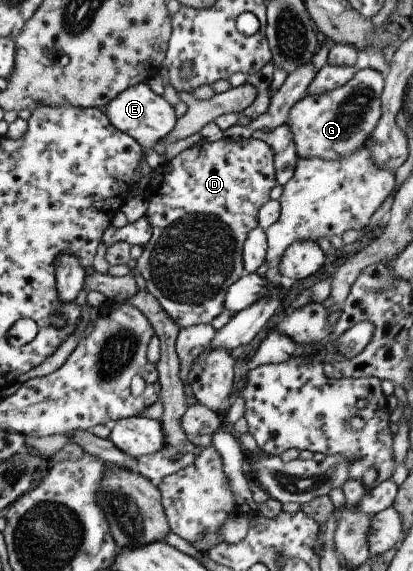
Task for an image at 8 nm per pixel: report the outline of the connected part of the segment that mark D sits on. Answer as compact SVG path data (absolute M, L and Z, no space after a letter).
M222 137L216 141L206 141L201 139L189 148L178 153L174 158L165 160L160 166L150 172L150 185L144 194L147 203L147 211L144 213L147 223L151 225L151 237L142 247L142 253L136 259L135 271L145 280L146 290L157 300L161 309L169 316L169 319L178 325L179 328L185 328L197 324L209 324L219 313L223 311L223 299L229 289L238 277L244 273L242 263L242 247L247 233L250 229L255 229L257 223L257 211L261 205L265 205L270 200L269 191L275 187L275 169L273 167L273 152L267 143L263 143L255 137L242 138L235 141L231 138Z

